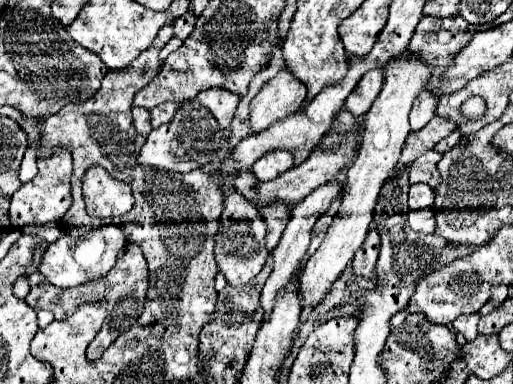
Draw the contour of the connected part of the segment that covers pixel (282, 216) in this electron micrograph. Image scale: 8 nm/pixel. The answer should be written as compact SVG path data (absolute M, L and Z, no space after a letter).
M272 203L272 207L258 207L258 209L267 225L266 249L272 253L272 249L278 245L282 236L282 227L286 227L290 219L290 211L282 203Z

